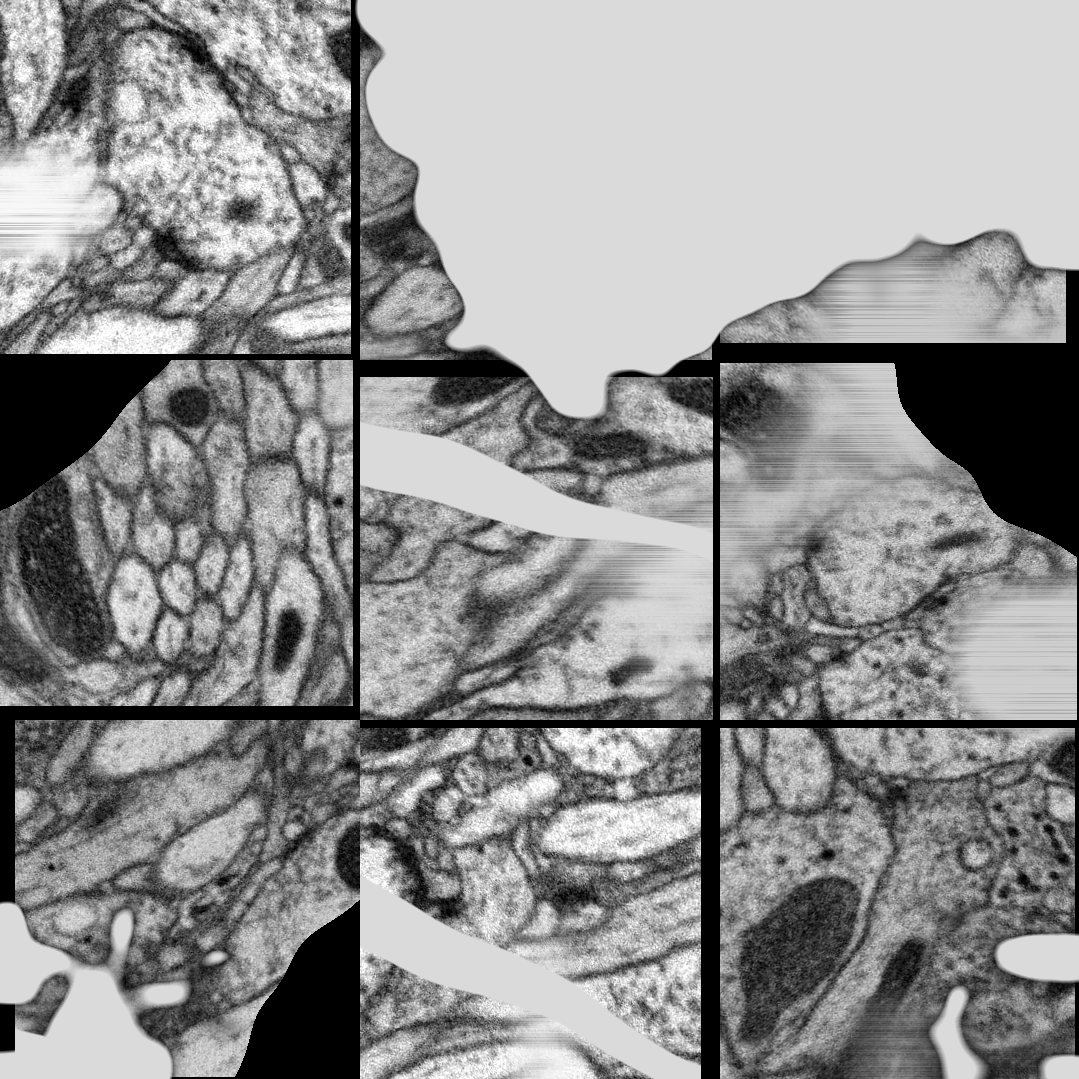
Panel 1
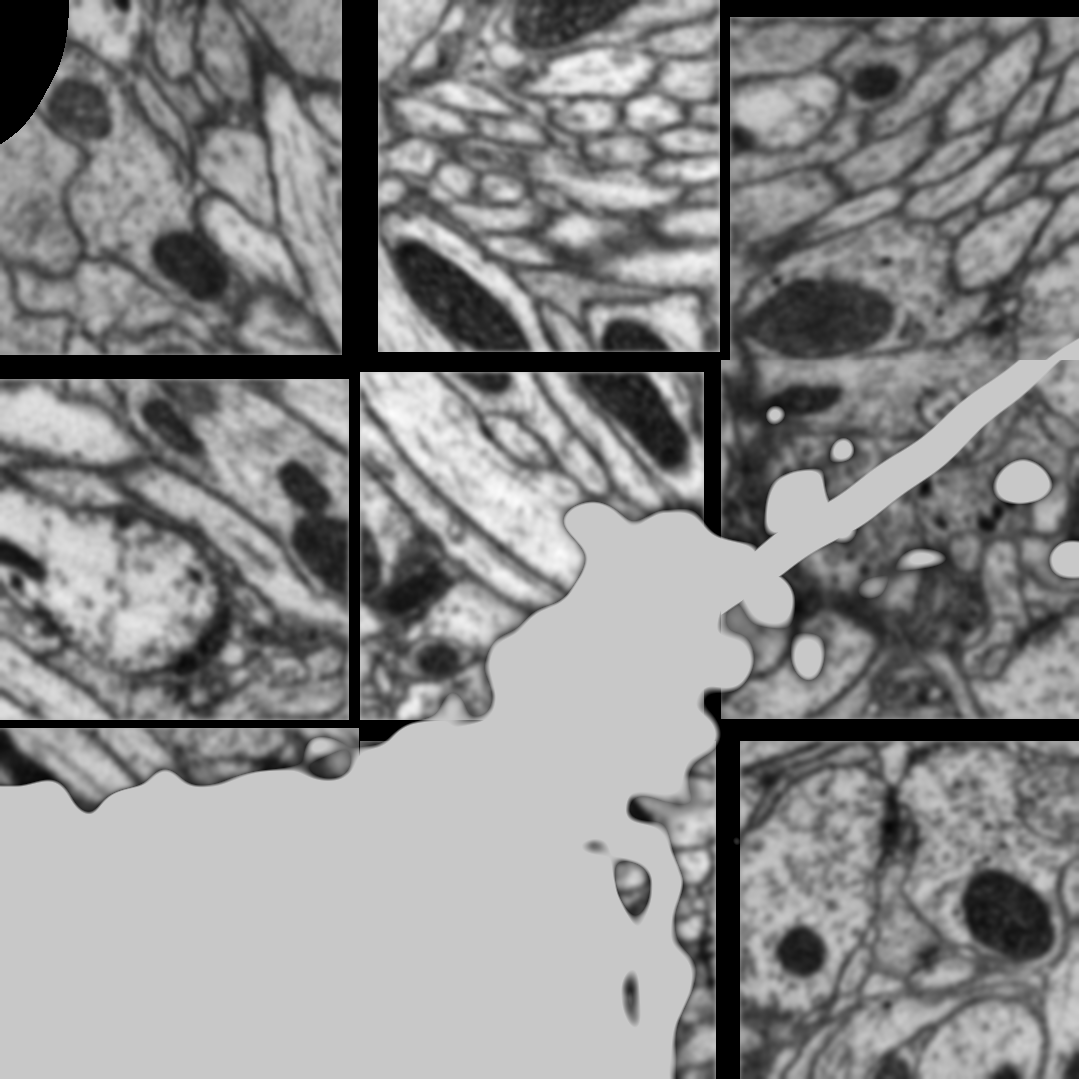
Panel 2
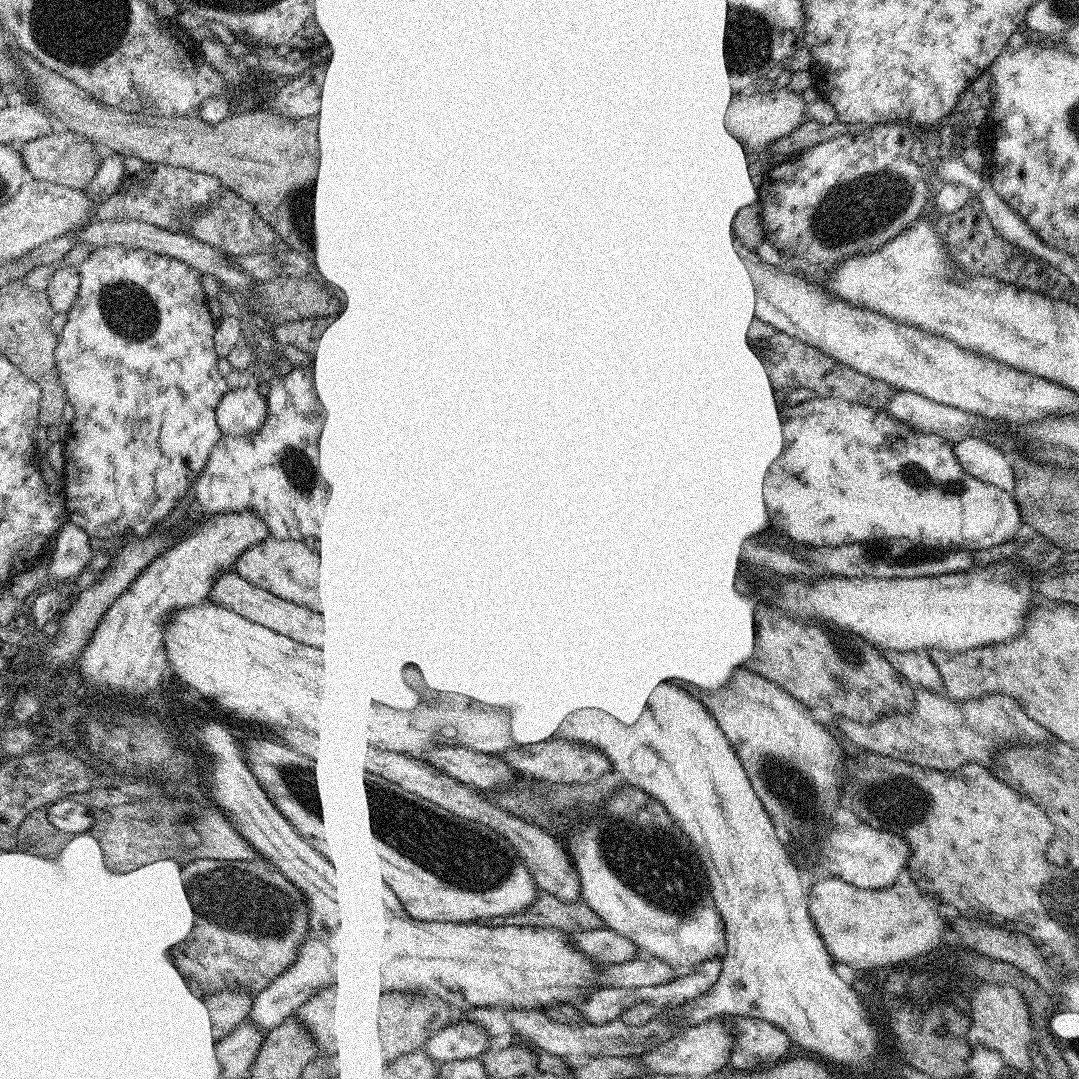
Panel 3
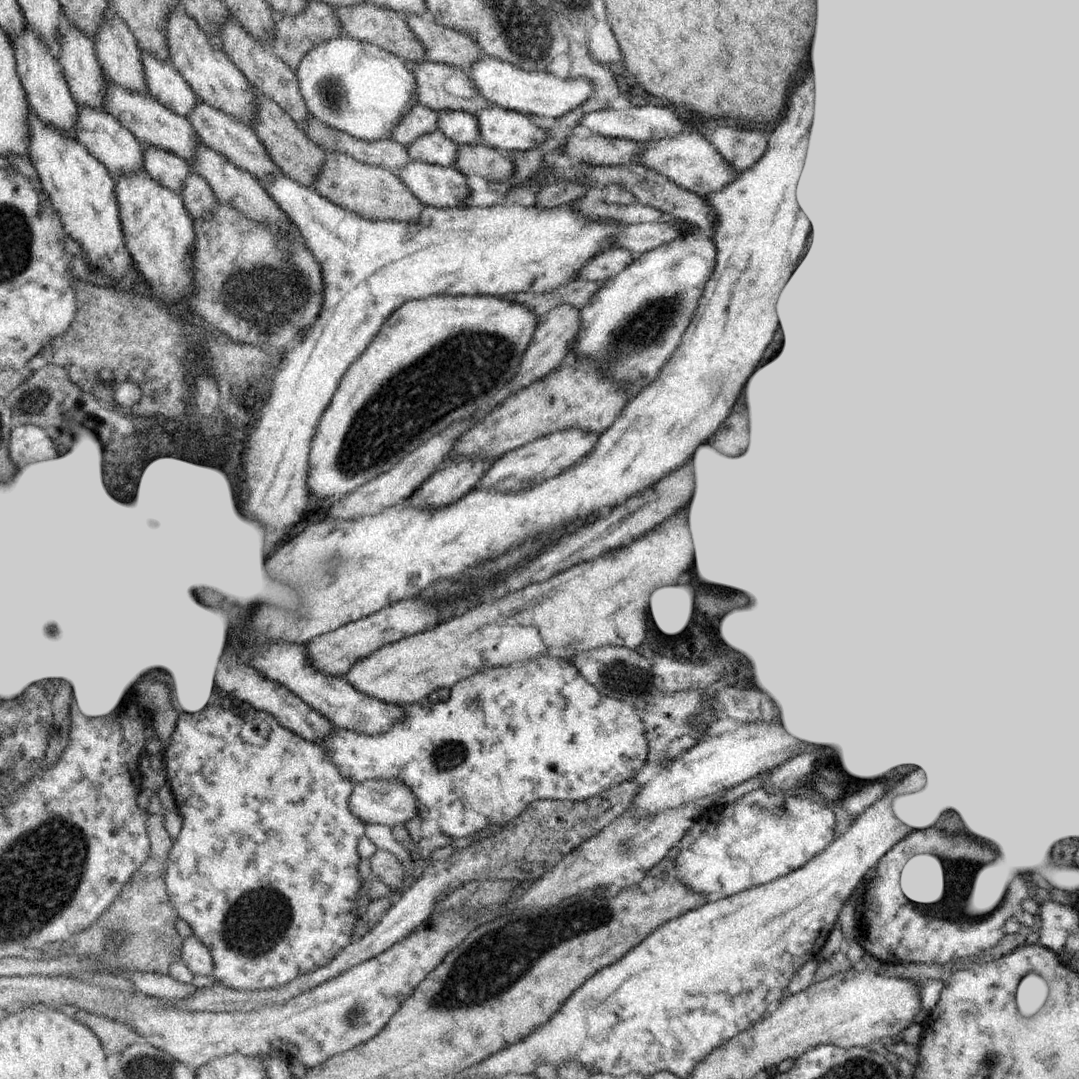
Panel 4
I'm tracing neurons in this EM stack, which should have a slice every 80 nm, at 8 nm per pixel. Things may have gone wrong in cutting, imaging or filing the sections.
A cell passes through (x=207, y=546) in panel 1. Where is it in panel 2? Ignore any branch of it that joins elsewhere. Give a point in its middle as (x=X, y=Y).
(x=687, y=139)

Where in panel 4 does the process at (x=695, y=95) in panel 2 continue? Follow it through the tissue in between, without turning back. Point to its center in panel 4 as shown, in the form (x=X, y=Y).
(x=442, y=87)

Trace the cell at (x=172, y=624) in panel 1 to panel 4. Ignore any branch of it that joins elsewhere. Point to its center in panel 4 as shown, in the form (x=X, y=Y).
(x=509, y=130)

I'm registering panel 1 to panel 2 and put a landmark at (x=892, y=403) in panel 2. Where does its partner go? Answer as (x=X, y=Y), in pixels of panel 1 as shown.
(x=953, y=892)

